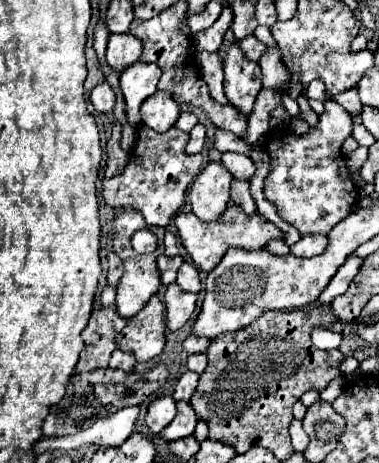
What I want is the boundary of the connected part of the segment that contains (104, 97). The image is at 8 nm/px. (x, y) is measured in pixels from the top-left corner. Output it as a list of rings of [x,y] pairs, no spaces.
[[[103,82],[103,84],[99,84],[91,90],[89,100],[91,100],[91,104],[95,106],[97,112],[105,114],[105,112],[111,112],[113,106],[115,106],[115,92],[107,82]]]

